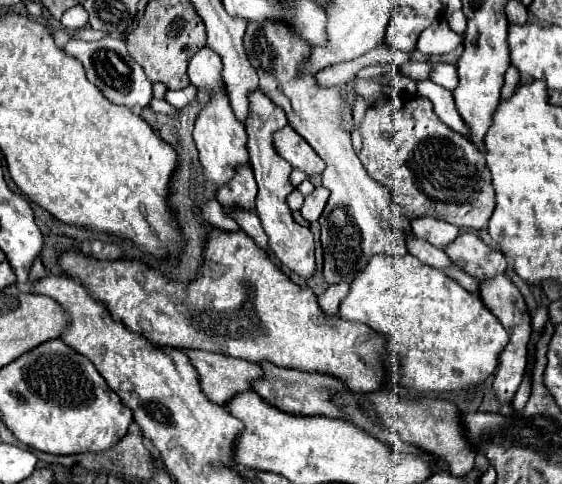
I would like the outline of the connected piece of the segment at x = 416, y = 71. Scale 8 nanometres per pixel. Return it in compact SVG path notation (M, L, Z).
M406 62L402 68L400 68L400 72L404 74L404 76L408 76L408 78L412 78L412 80L428 80L430 78L430 72L432 72L432 68L430 68L430 64L420 64L420 62Z

